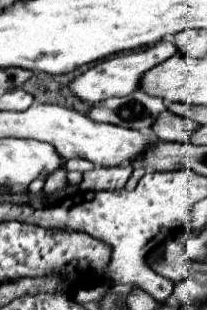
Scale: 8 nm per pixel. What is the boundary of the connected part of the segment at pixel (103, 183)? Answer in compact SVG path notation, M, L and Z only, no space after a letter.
M98 166L84 172L84 190L122 190L132 174L132 166Z

